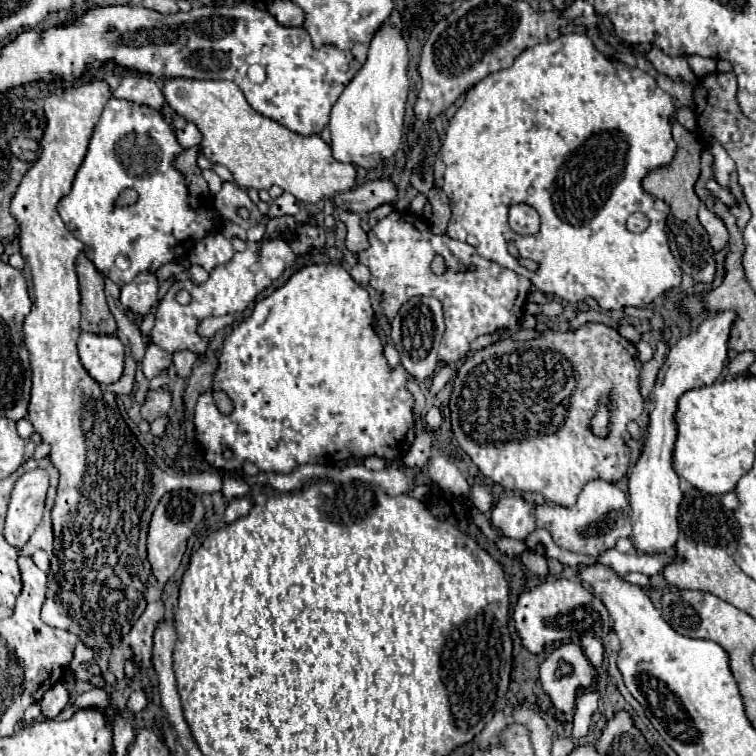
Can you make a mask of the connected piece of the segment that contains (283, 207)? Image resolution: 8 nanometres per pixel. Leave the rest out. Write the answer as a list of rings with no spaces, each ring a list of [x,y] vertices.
[[[282,193],[278,199],[274,199],[270,203],[270,213],[268,217],[282,217],[282,215],[296,215],[300,211],[300,203],[294,195],[290,193]]]

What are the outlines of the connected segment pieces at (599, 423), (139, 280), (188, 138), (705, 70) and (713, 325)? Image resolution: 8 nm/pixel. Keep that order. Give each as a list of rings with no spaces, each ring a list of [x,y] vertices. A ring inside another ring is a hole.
[[[602,399],[600,407],[598,407],[598,413],[592,419],[594,433],[600,435],[600,437],[606,437],[608,435],[608,421],[610,421],[610,411],[608,411],[608,405],[606,405],[606,399]]]
[[[142,273],[132,283],[120,289],[120,303],[128,313],[132,311],[134,315],[146,317],[152,305],[158,301],[158,289],[160,283],[154,273]]]
[[[180,129],[178,133],[176,133],[176,137],[178,137],[178,143],[184,147],[184,149],[190,149],[190,147],[194,147],[194,145],[198,145],[200,141],[202,141],[202,133],[198,131],[198,129]]]
[[[690,55],[688,59],[688,65],[690,69],[694,71],[694,75],[700,79],[704,75],[710,75],[716,71],[716,61],[714,59],[708,59],[708,57],[700,57],[700,55]]]
[[[722,311],[708,315],[694,333],[682,337],[668,353],[662,369],[658,371],[658,379],[652,391],[654,407],[650,411],[648,437],[642,445],[640,459],[634,463],[630,479],[628,479],[628,499],[632,507],[632,537],[634,547],[644,553],[664,553],[674,547],[678,537],[678,505],[682,501],[680,477],[674,471],[672,455],[674,441],[678,437],[678,427],[674,421],[674,413],[678,409],[678,397],[684,391],[712,385],[728,359],[728,335],[732,329],[736,315],[732,311]]]

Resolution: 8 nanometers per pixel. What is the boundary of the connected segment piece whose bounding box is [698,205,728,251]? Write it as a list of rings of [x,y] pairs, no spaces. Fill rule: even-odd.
[[[700,205],[700,211],[698,211],[698,219],[702,223],[702,227],[706,229],[706,233],[710,235],[710,245],[714,251],[722,251],[728,243],[728,231],[724,227],[724,223],[714,215],[710,213],[704,205]]]

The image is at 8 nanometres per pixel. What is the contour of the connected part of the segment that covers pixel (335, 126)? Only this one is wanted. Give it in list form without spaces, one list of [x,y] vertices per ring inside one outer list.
[[[382,25],[368,47],[368,59],[354,79],[346,85],[330,113],[332,155],[338,161],[374,169],[380,161],[390,159],[402,139],[404,107],[408,97],[408,45],[400,29]]]

